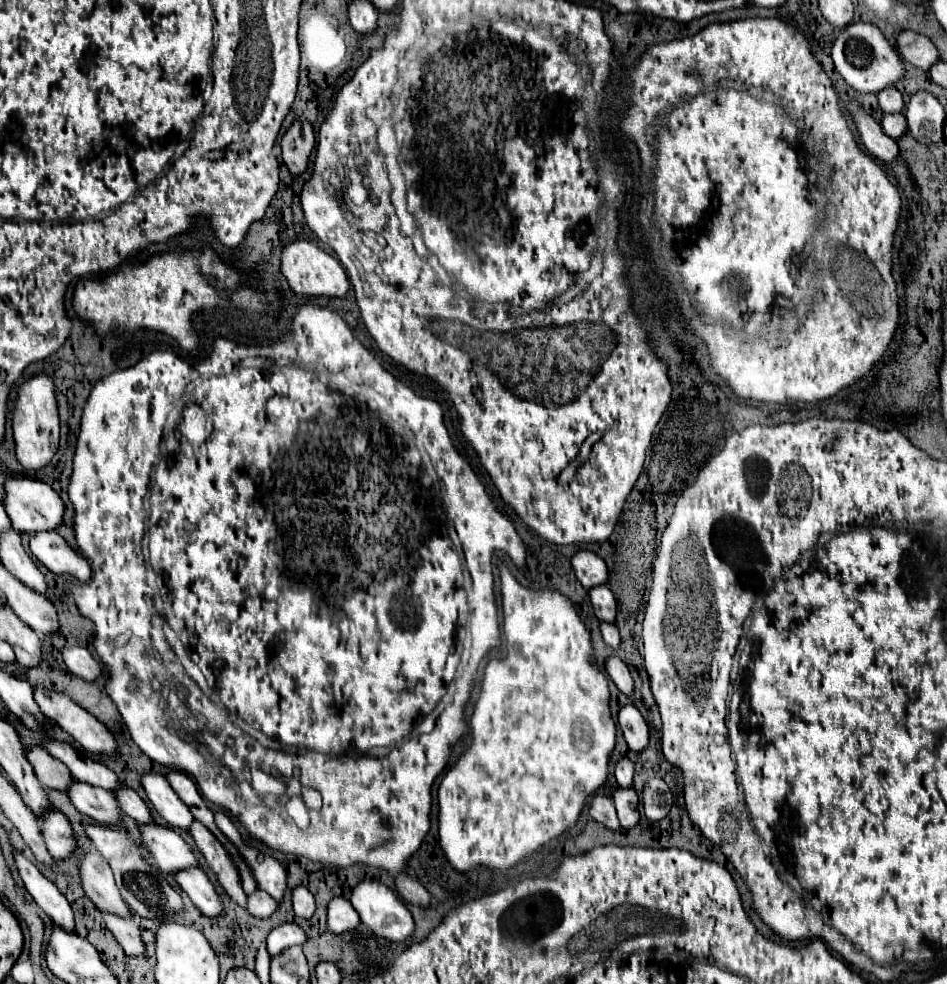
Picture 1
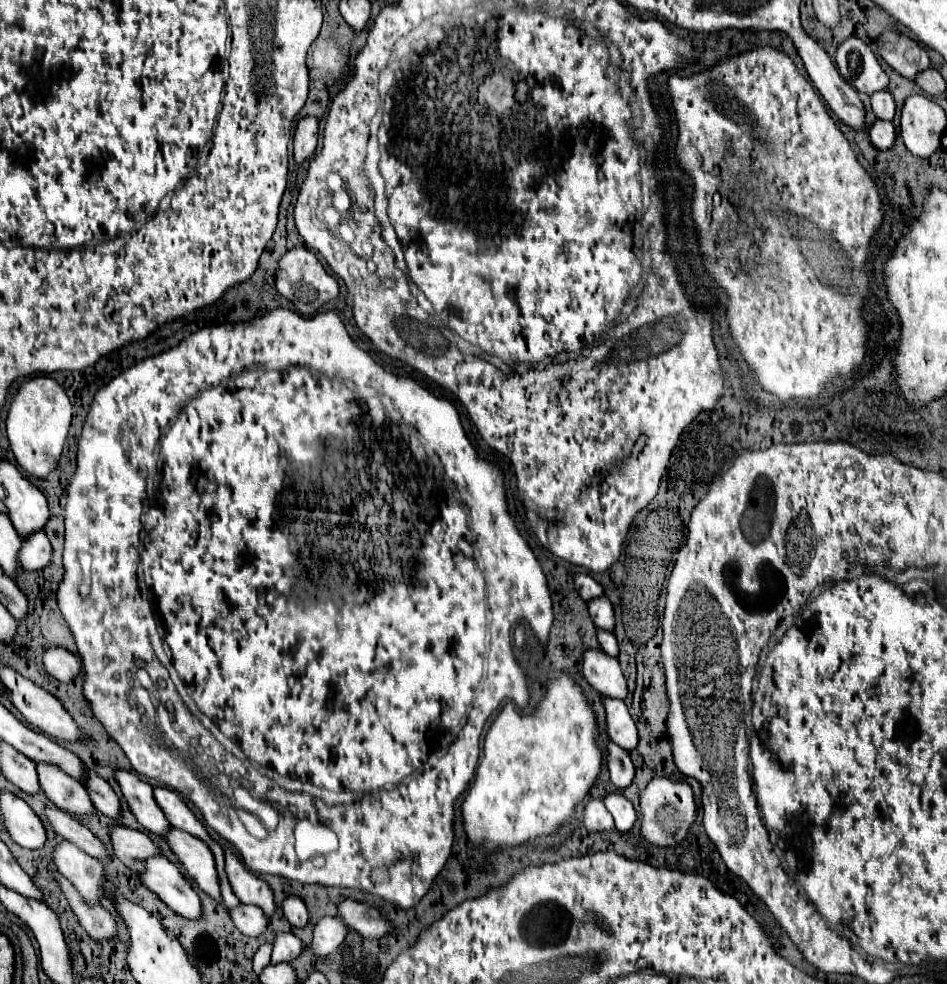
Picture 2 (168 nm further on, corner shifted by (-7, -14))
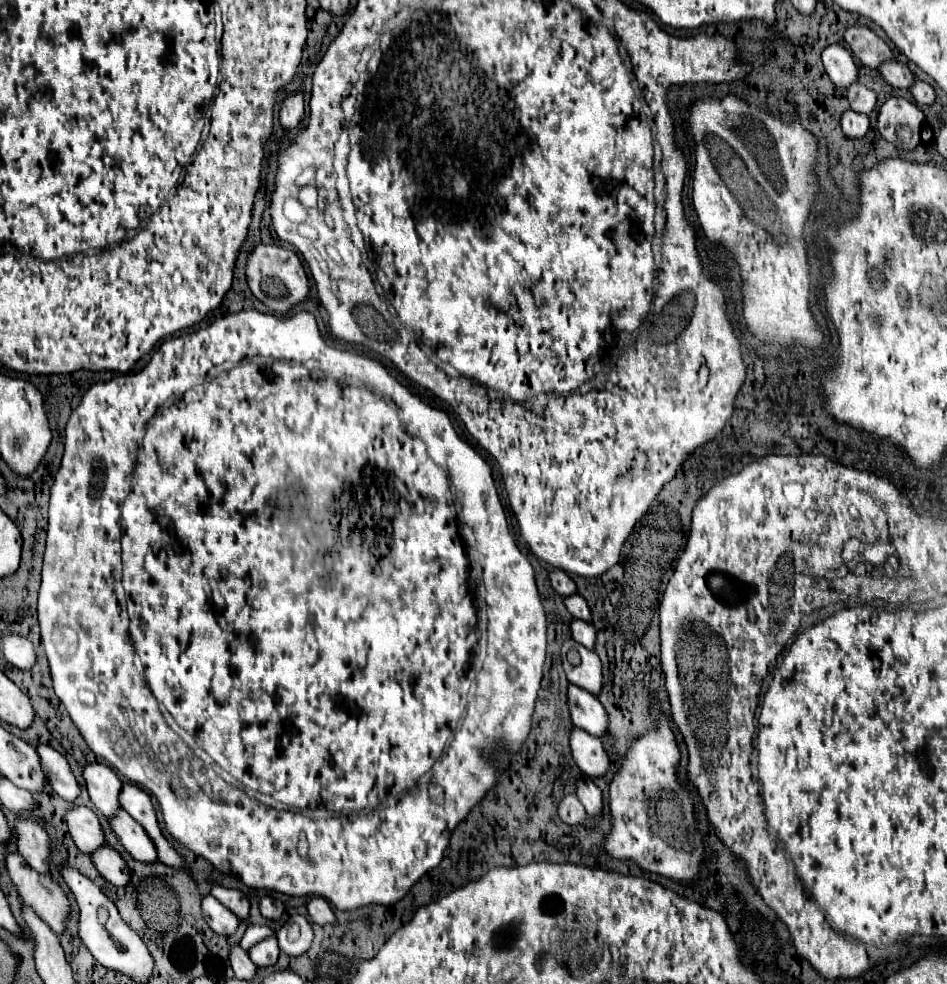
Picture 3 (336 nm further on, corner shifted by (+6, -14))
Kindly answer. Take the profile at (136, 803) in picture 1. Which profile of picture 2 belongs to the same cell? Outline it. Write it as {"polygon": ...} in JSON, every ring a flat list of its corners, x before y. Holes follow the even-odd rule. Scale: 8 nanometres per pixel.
{"polygon":[[89,771,89,779,87,779,85,787,87,787,89,795,93,797,93,803,95,803,97,811,101,811,103,815,107,815,115,821,121,819,121,813,123,813,121,797,113,791,113,787,105,779,101,779,99,775]]}

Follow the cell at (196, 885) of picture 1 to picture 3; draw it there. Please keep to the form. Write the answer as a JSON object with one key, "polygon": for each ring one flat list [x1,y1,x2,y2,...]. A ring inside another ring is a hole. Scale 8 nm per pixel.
{"polygon":[[98,847,96,851,90,853,90,859,94,863,94,867,98,869,98,873,110,881,112,885,116,887,124,887,128,885,128,879,130,879,130,871,124,863,124,859,112,849,112,847]]}

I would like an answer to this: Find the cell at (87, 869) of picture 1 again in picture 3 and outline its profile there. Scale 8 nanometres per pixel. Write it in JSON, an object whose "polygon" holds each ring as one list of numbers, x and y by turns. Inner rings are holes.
{"polygon":[[32,819,16,821,12,831,14,831,18,853,24,857,24,861,32,869,48,875,48,853,50,853,48,847,50,847,50,839,48,839,46,831,38,823,34,823]]}

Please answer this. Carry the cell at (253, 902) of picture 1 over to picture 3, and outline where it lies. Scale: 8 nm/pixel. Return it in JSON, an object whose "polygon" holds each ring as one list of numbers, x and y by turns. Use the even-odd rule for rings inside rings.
{"polygon":[[206,895,202,899,202,917,214,933,224,935,224,937,234,935,240,923,240,919,232,915,232,911,228,911,224,905,220,905,212,895]]}

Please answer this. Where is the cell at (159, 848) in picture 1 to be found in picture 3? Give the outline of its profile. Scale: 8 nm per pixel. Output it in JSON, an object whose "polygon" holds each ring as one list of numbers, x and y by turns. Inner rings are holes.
{"polygon":[[74,807,74,809,70,809,66,813,64,821,68,825,68,833,70,833,74,845,82,853,92,851,92,847,98,847,100,843,106,845,104,831,100,829,100,821,98,821,98,817,96,817,96,813,92,809]]}

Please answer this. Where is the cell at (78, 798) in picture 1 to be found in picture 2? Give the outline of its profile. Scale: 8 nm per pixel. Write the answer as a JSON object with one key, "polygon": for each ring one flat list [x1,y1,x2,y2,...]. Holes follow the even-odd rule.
{"polygon":[[37,765,37,773,41,779,43,793,63,811,75,817,91,817,97,815,97,809,85,791,83,783,77,783,69,775,65,775,57,767]]}

